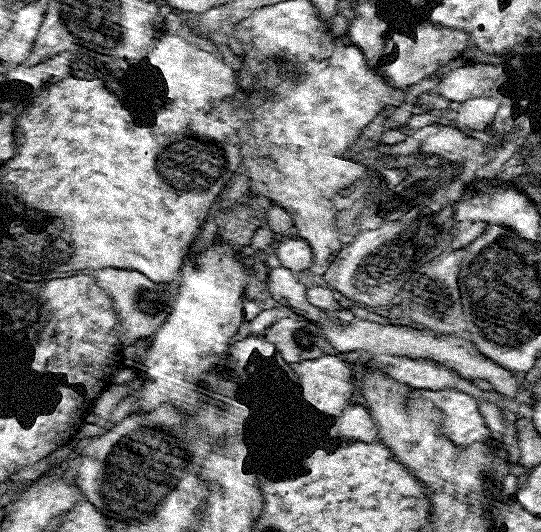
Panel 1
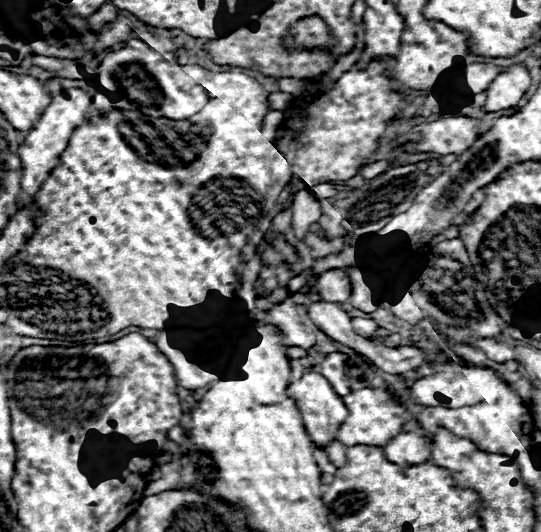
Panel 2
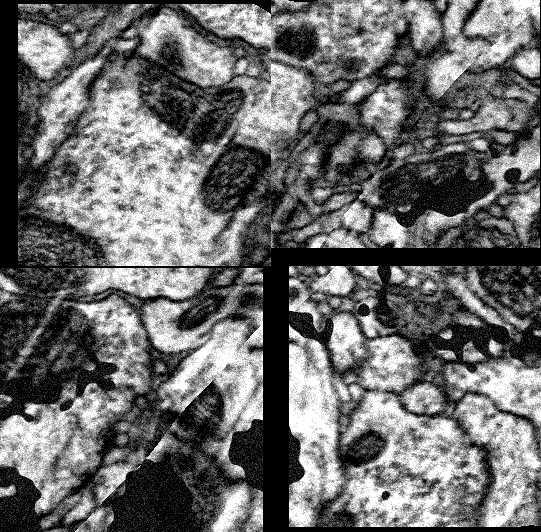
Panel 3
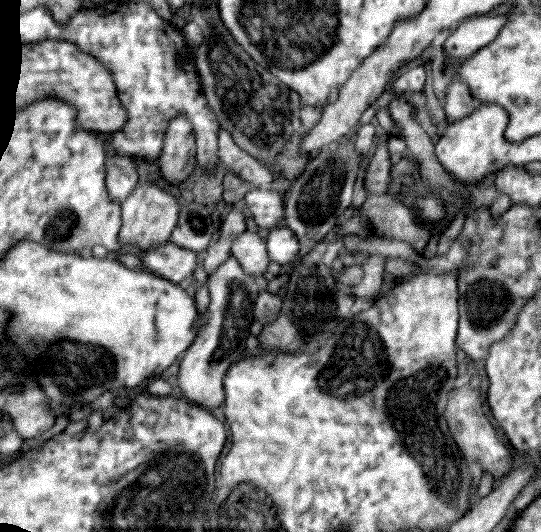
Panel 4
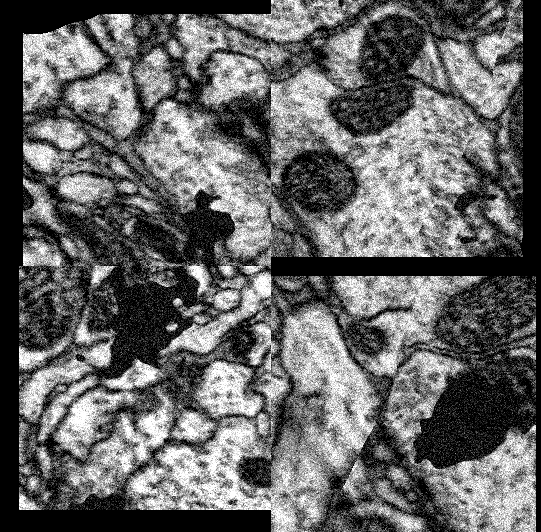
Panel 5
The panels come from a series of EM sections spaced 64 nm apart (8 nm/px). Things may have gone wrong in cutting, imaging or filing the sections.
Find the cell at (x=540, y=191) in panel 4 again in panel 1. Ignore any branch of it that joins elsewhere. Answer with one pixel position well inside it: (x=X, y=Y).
(x=370, y=26)

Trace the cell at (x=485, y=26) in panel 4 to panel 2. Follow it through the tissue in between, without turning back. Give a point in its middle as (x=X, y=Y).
(x=506, y=91)

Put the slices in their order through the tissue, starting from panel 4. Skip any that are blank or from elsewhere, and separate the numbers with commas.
4, 3, 2, 5, 1

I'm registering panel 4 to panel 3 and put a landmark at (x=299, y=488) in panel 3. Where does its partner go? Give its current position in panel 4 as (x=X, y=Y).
(x=12, y=281)

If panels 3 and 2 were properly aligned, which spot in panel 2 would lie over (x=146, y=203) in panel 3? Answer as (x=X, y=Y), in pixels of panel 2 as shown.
(x=130, y=238)

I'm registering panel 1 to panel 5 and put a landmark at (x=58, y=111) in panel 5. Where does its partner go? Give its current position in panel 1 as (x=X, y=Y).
(x=462, y=62)

